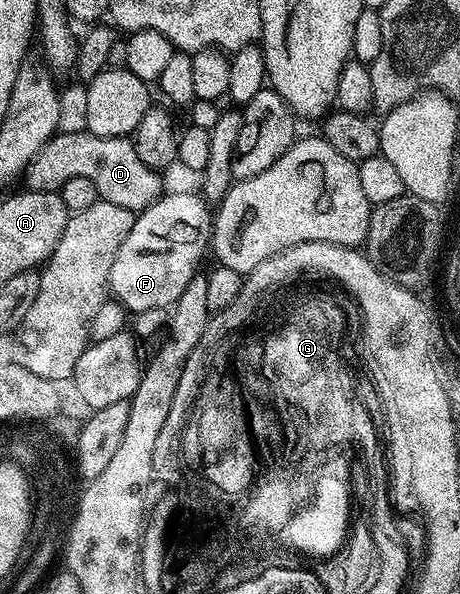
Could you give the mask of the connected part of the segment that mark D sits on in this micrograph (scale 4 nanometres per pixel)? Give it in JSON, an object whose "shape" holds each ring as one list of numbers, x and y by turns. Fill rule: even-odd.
{"shape":[[88,131,85,133,55,133,48,143,44,143,44,147,40,147,40,151,32,159,32,163,28,163,24,172,25,179,26,189,48,191,49,193,59,192,64,187,64,183,68,183,68,179,89,179,92,183,96,183,96,191,101,200,116,203,116,207,130,209,135,215,147,209,164,193,161,172,150,169,141,162,140,155,136,155,136,147,130,137,101,137,92,135]]}

